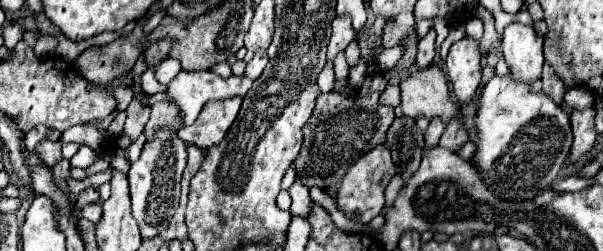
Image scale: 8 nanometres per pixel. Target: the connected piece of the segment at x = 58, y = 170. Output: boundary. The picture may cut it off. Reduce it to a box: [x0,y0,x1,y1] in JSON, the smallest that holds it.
[51,158,70,191]

